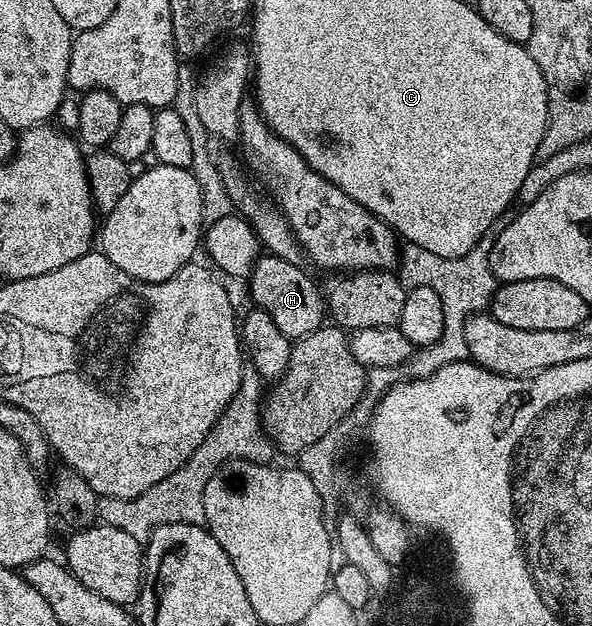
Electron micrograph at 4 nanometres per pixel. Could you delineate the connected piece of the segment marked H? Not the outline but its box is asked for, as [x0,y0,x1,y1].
[249,255,325,339]

